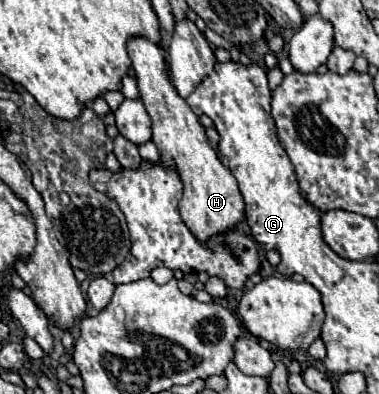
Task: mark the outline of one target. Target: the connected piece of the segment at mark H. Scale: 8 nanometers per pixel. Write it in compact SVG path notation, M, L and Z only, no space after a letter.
M134 37L128 41L128 55L136 73L140 99L152 121L152 141L160 151L160 163L168 169L174 169L184 185L184 195L180 199L182 221L200 243L206 243L218 233L234 229L246 217L246 205L240 195L238 183L232 173L220 163L204 135L204 127L200 125L198 117L176 93L170 77L164 73L166 51L144 37Z

